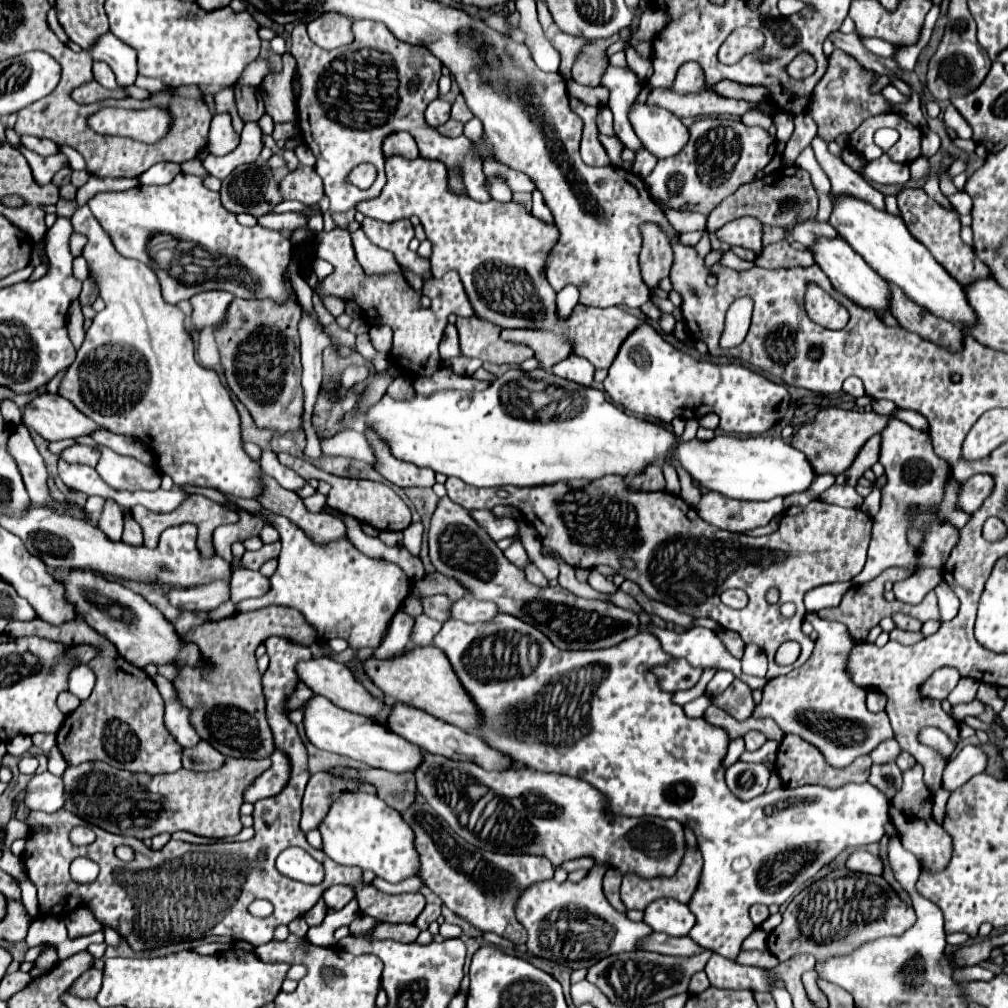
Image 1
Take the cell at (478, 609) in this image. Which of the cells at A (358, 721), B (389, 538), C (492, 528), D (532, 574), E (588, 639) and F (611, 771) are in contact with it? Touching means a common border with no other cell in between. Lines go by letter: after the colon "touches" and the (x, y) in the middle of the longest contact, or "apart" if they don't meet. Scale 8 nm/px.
A: apart
B: apart
C: apart
D: apart
E: touches (486, 600)
F: touches (474, 623)

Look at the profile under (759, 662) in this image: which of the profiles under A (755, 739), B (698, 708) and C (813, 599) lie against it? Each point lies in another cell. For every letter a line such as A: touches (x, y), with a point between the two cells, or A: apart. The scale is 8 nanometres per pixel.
A: apart
B: apart
C: apart

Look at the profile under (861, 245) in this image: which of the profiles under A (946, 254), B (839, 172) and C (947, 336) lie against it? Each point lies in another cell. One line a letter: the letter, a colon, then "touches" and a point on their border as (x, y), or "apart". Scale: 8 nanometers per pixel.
A: touches (930, 252)
B: touches (860, 198)
C: touches (925, 306)

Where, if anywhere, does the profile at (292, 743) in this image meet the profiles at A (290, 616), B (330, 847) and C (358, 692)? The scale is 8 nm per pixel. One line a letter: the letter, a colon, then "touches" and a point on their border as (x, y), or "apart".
A: touches (265, 712)
B: touches (329, 857)
C: touches (297, 664)

